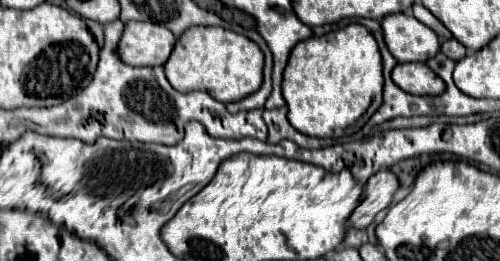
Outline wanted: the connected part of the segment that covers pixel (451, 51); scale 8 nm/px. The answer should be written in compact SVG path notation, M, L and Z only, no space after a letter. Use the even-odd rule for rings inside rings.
M447 39L447 41L441 43L441 53L445 53L445 55L447 55L449 59L453 59L453 61L459 61L459 59L465 57L467 49L465 49L457 39Z

